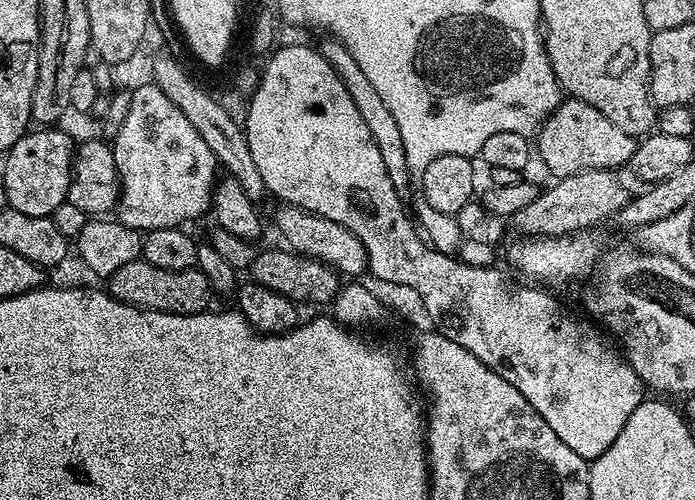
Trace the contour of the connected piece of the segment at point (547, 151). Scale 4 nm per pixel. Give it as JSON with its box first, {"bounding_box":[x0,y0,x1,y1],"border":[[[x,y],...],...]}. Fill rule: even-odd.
{"bounding_box":[534,98,637,178],"border":[[[568,98],[540,125],[534,148],[538,160],[540,156],[541,162],[553,172],[553,177],[559,178],[599,168],[623,169],[623,164],[624,167],[631,165],[637,143],[637,137],[626,134],[626,130],[618,130],[618,126],[614,126],[606,114],[594,110],[594,106]]]}

